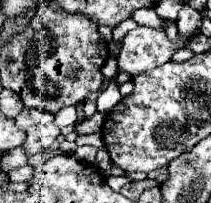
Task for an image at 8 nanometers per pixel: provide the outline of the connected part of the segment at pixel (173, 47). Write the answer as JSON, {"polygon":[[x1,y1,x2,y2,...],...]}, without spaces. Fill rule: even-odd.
{"polygon":[[138,26,130,30,122,40,118,68,128,72,130,76,144,74,150,68,170,62,172,54,184,48,184,44,186,44,184,36,178,36,176,40,170,42,162,30]]}

